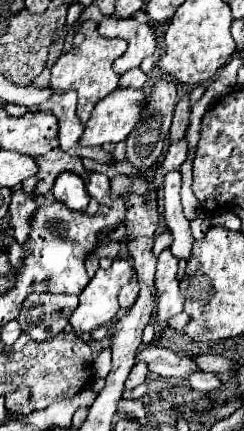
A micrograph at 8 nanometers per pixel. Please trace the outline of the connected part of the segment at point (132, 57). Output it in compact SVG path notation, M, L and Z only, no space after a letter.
M116 16L104 17L99 23L99 34L105 38L122 38L128 42L126 52L116 58L114 70L116 74L126 74L132 68L138 68L140 62L150 56L156 48L154 28L150 24L142 24L133 17L118 19Z

